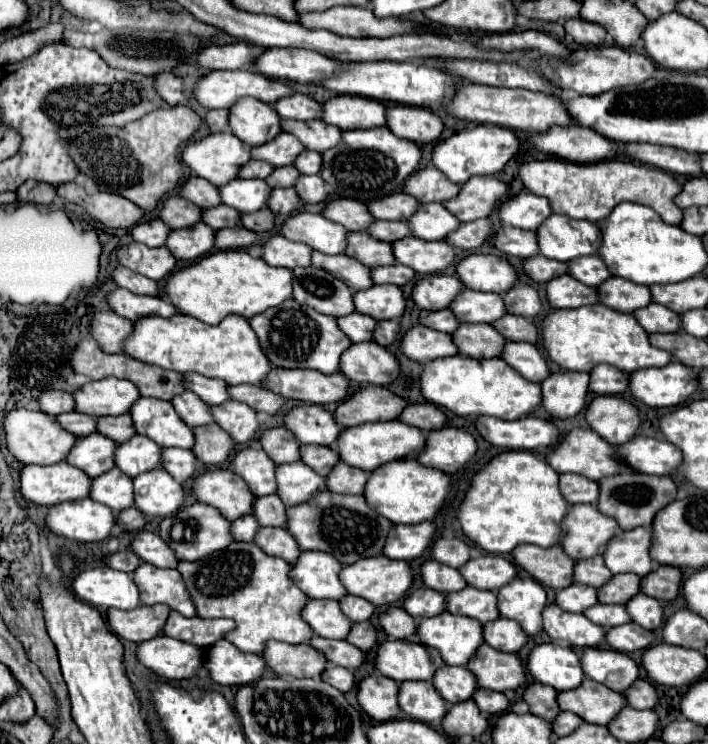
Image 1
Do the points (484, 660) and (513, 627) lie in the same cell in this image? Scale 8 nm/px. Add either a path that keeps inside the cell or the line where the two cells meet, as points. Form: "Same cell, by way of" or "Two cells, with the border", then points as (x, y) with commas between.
Two cells, with the border (485, 643), (488, 643), (491, 647), (494, 647), (499, 651), (517, 654)

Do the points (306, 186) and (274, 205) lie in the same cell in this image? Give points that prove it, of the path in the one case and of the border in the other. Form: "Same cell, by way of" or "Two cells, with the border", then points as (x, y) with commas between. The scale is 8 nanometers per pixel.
Two cells, with the border (294, 188), (297, 190), (297, 195), (306, 204)

